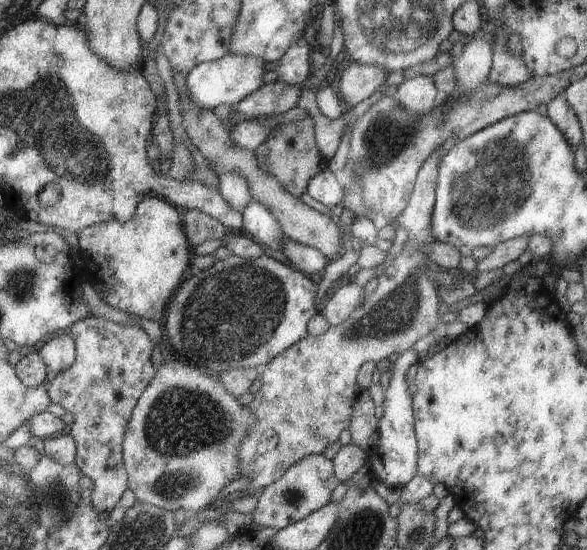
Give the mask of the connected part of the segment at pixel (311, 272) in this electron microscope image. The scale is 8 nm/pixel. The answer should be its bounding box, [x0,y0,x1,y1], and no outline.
[282,235,327,280]

